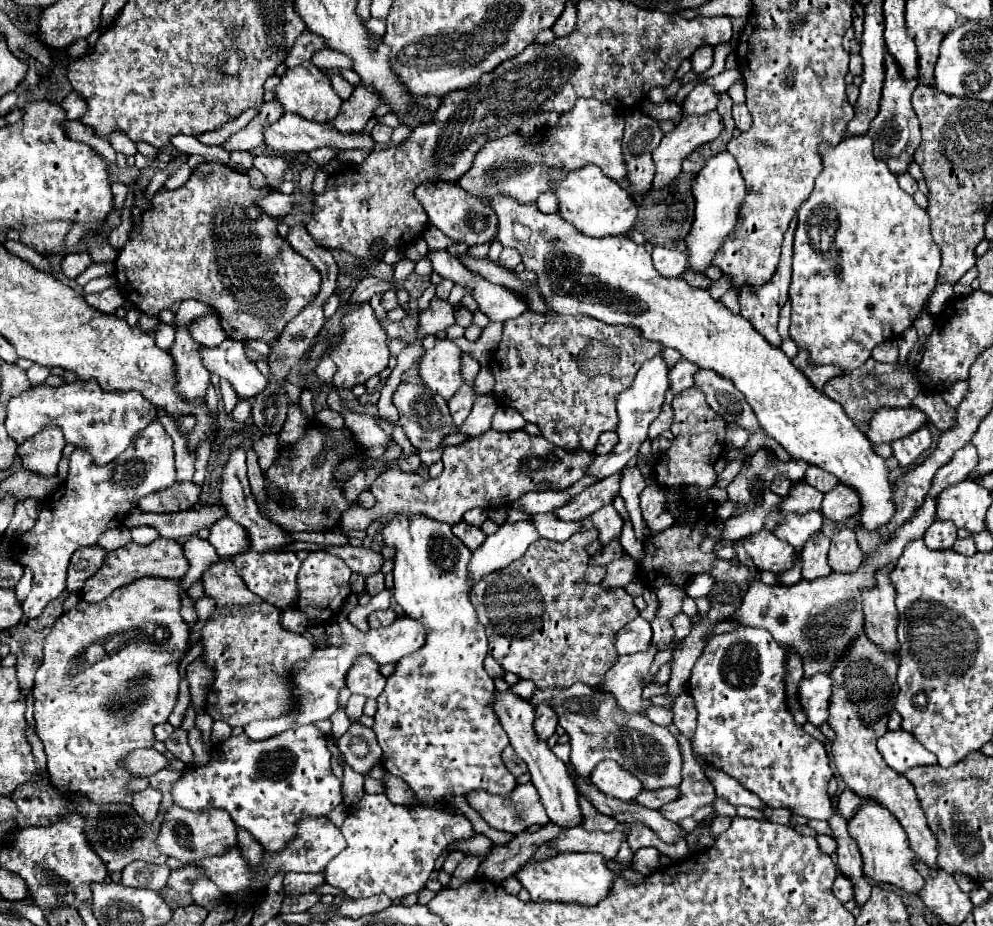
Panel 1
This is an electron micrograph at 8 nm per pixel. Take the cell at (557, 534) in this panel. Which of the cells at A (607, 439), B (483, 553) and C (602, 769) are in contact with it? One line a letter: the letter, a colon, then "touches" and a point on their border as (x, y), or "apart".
A: apart
B: touches (535, 527)
C: apart

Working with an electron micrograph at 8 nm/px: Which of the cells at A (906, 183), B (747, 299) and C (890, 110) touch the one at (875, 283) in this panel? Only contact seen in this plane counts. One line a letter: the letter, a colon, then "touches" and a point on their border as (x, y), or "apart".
A: touches (901, 187)
B: touches (792, 258)
C: touches (879, 159)

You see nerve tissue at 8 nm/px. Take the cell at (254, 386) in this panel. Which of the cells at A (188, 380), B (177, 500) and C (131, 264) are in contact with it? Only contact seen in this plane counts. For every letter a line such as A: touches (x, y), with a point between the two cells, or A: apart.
A: touches (201, 360)
B: apart
C: touches (235, 338)

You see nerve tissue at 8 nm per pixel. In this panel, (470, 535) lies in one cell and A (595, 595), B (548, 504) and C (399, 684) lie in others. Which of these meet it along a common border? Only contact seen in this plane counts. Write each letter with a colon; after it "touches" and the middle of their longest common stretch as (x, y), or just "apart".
A: apart
B: apart
C: touches (459, 539)

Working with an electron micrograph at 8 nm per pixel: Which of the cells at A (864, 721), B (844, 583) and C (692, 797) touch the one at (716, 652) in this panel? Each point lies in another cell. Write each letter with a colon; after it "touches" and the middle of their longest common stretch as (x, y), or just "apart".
A: touches (833, 767)
B: touches (768, 631)
C: touches (692, 751)

